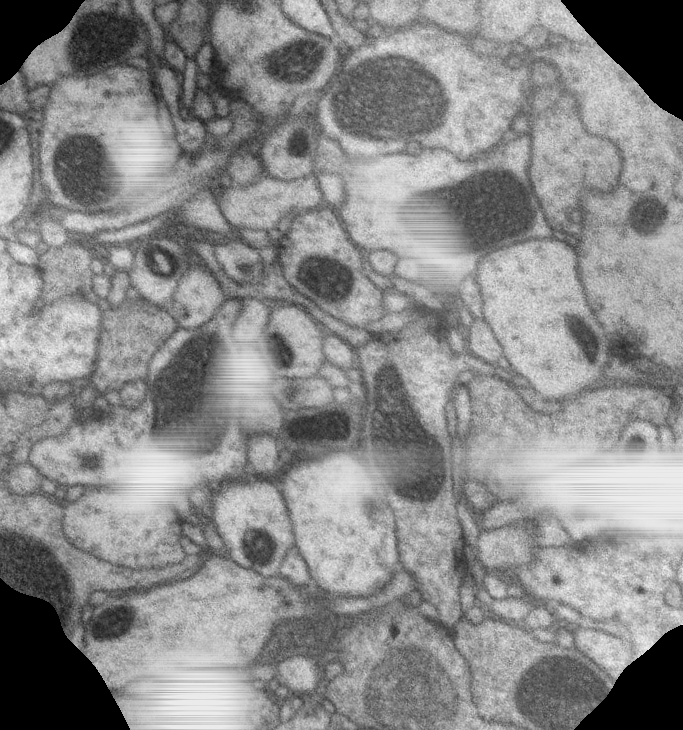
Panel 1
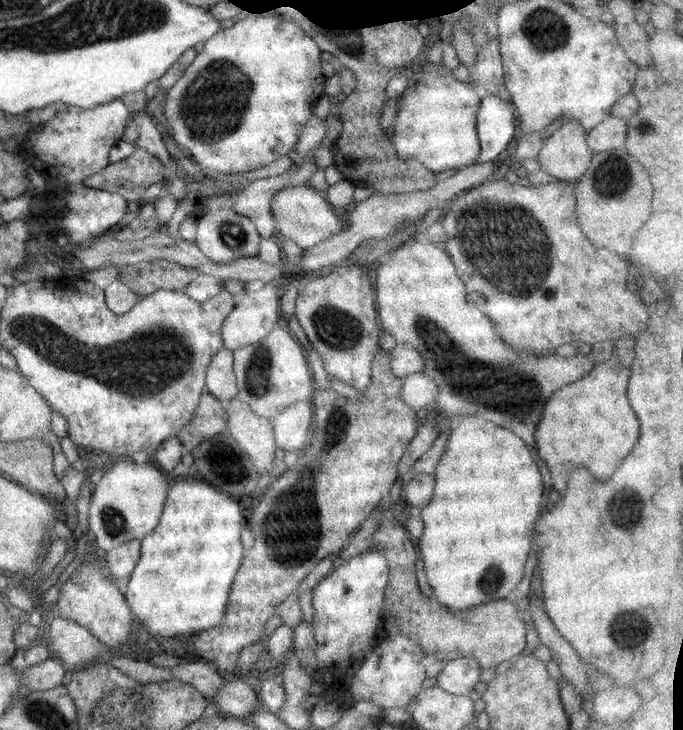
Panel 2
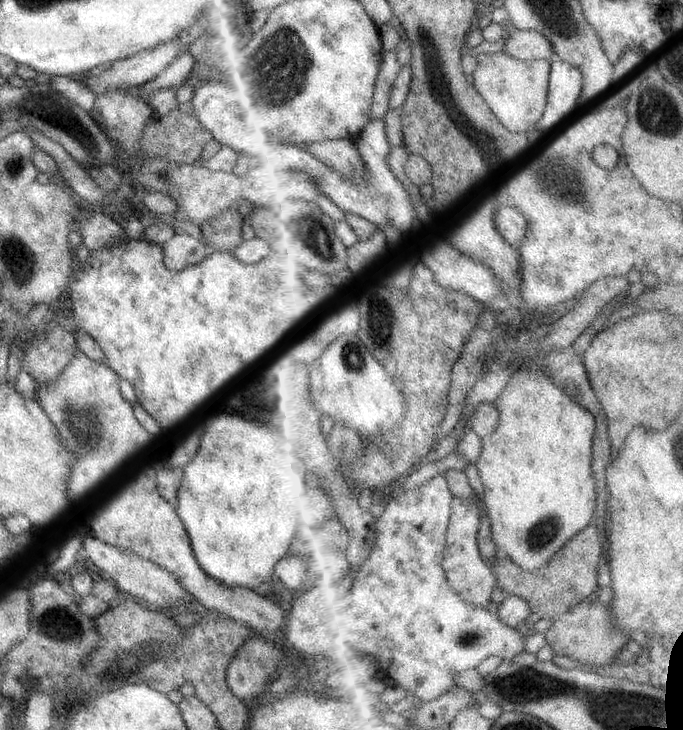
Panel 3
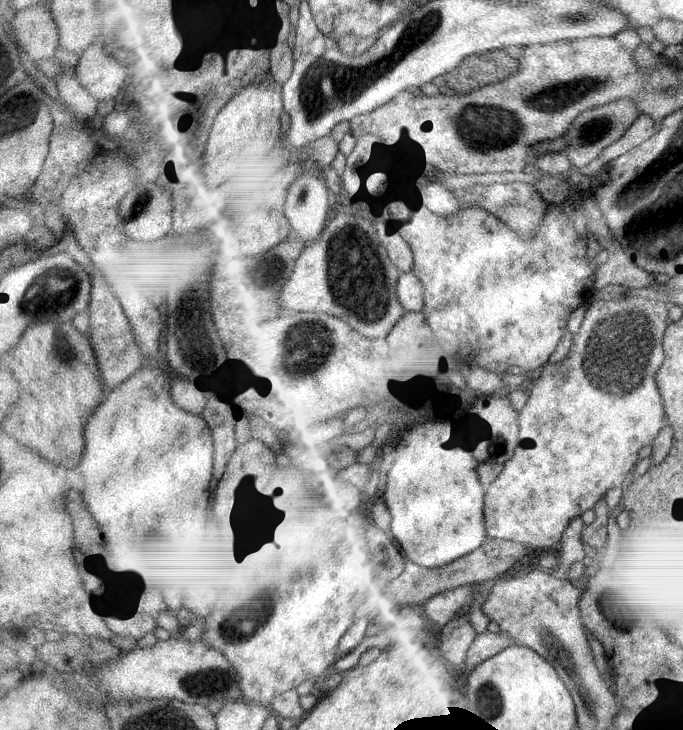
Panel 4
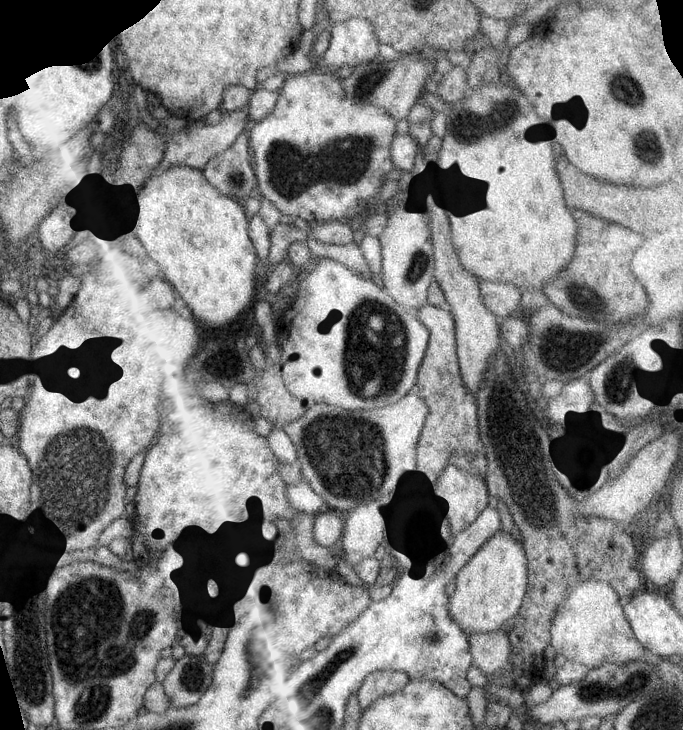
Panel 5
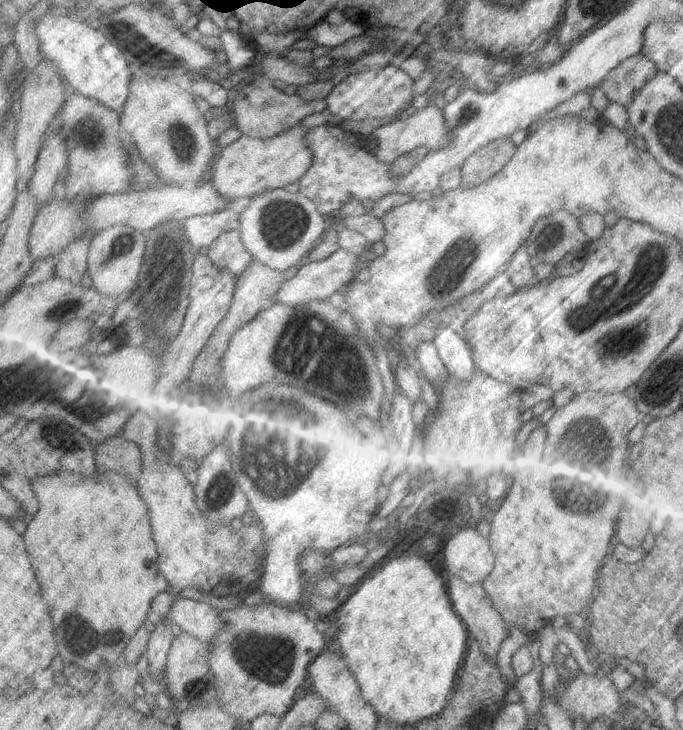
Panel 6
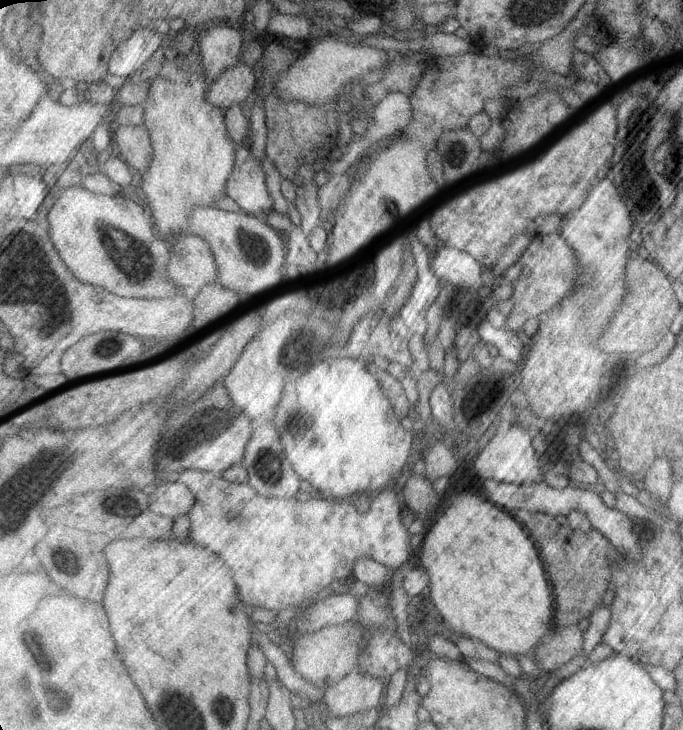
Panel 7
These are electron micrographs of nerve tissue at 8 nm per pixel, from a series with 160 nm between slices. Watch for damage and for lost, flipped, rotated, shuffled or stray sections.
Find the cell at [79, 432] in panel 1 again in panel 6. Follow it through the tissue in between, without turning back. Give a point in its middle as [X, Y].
[477, 426]

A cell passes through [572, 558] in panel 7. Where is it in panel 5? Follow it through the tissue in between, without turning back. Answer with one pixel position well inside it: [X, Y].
[142, 152]

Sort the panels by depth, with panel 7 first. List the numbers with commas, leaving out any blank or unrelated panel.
7, 6, 5, 4, 3, 2, 1

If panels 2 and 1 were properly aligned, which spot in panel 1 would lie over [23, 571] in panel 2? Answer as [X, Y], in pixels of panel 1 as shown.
[233, 648]

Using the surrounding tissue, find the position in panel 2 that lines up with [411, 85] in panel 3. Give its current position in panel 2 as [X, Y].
[350, 115]

